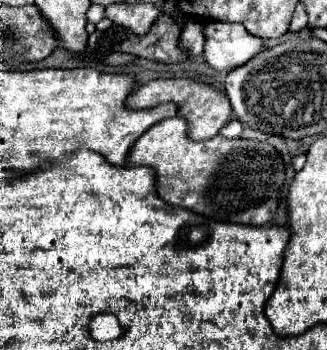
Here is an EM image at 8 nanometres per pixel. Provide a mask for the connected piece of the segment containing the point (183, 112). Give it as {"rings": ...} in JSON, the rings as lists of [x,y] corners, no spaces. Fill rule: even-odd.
{"rings":[[[169,78],[169,80],[151,80],[143,86],[139,86],[135,92],[131,92],[125,100],[127,108],[151,108],[157,106],[161,102],[173,102],[177,104],[177,114],[179,118],[187,120],[187,136],[191,140],[207,140],[219,134],[219,128],[225,126],[231,120],[231,104],[229,98],[215,90],[213,86],[207,86],[203,82],[195,82],[195,80],[187,80],[187,78]]]}

